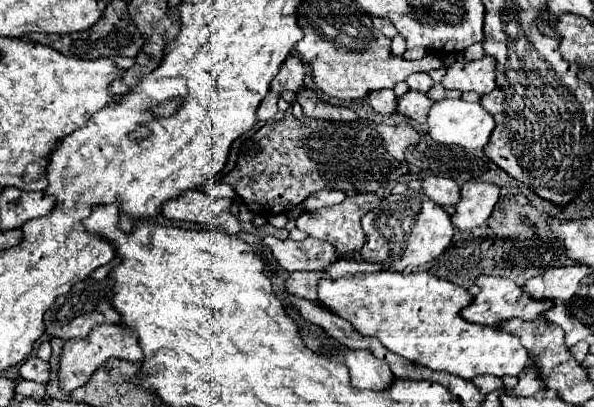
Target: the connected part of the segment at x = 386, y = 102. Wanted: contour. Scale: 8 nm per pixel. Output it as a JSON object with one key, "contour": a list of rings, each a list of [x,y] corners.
{"contour":[[[386,89],[382,93],[370,93],[370,97],[366,97],[366,103],[384,115],[394,115],[398,109],[398,97],[394,95],[394,91]]]}

